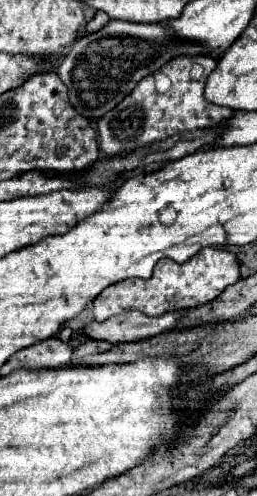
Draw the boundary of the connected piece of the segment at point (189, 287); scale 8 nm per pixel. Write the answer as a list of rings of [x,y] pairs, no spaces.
[[[205,248],[185,264],[177,264],[173,260],[161,260],[155,266],[153,276],[149,280],[131,278],[131,280],[123,280],[107,286],[93,300],[93,316],[97,322],[103,322],[127,310],[139,310],[147,316],[159,316],[173,310],[197,308],[217,298],[229,284],[235,284],[237,280],[239,280],[239,262],[235,254],[219,248]]]

